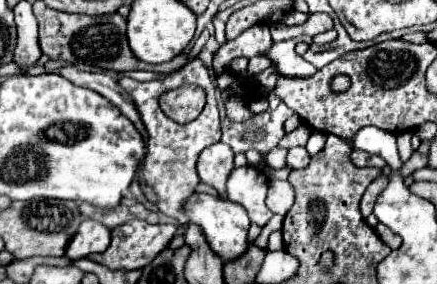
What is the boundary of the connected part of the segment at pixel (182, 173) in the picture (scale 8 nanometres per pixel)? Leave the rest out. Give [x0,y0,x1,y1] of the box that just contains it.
[118,59,220,235]

